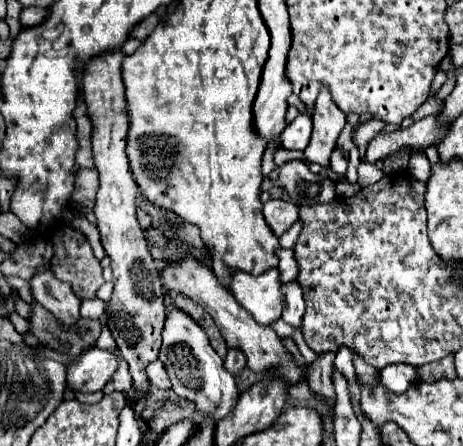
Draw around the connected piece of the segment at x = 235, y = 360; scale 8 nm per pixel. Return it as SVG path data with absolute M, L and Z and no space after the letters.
M230 348L228 354L226 354L226 358L224 358L224 364L226 364L228 372L240 374L240 370L246 364L246 356L242 356L242 350L240 348Z

